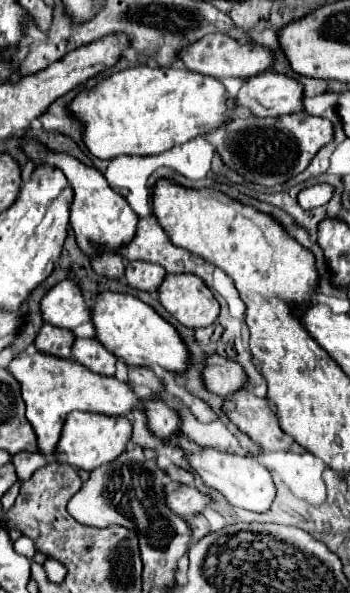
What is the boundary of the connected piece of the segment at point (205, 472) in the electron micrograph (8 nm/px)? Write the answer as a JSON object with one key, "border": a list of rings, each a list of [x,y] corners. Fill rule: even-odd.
{"border":[[[199,447],[199,451],[187,451],[187,463],[193,471],[197,471],[197,475],[207,487],[223,493],[223,497],[233,507],[241,507],[253,513],[263,513],[269,511],[271,503],[275,501],[275,483],[271,479],[271,473],[257,459],[235,453],[223,453],[213,447]]]}

